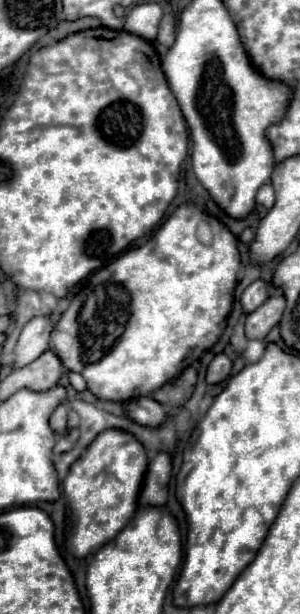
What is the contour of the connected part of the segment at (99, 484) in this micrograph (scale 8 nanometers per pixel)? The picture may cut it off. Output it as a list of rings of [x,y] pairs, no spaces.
[[[106,430],[98,436],[84,456],[78,458],[62,488],[72,520],[70,534],[70,554],[76,558],[86,558],[94,554],[106,540],[112,540],[130,520],[136,510],[138,492],[142,488],[146,472],[146,450],[144,446],[124,430]]]

